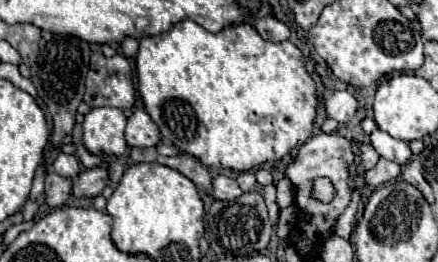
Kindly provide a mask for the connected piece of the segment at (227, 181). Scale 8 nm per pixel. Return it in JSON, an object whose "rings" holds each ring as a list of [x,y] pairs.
{"rings":[[[215,176],[213,178],[213,196],[217,200],[233,200],[239,198],[243,192],[239,188],[239,184],[235,182],[235,178],[229,176]]]}

